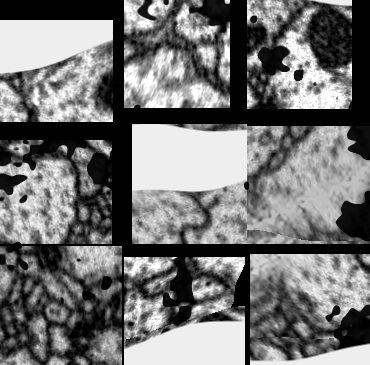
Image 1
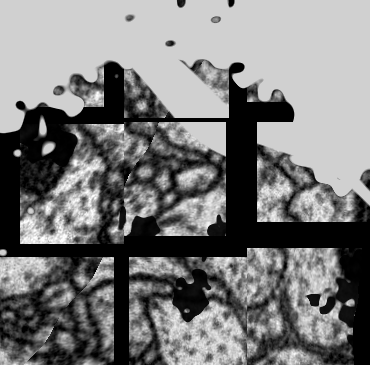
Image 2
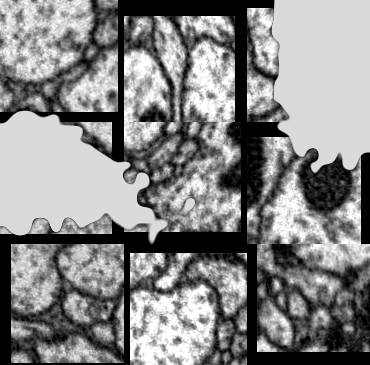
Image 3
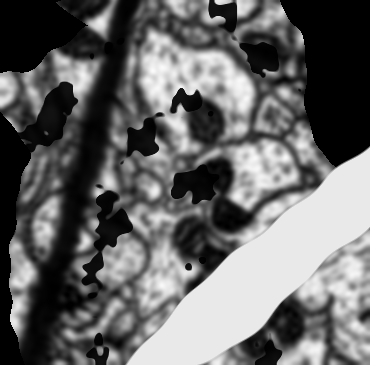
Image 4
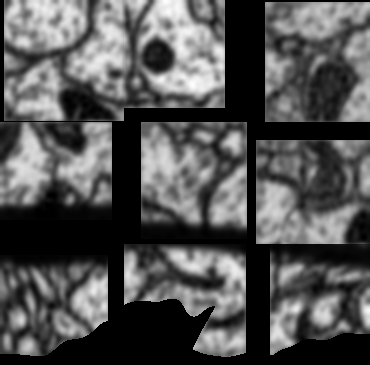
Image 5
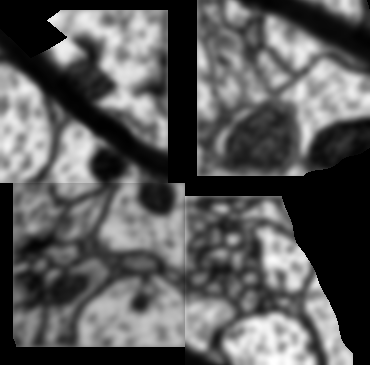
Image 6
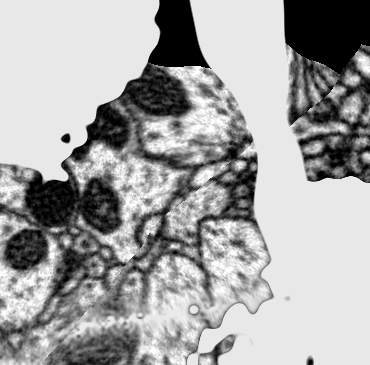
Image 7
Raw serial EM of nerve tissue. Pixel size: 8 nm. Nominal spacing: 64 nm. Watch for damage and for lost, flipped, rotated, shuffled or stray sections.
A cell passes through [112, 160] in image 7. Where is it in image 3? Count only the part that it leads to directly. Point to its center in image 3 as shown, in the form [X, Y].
[223, 182]

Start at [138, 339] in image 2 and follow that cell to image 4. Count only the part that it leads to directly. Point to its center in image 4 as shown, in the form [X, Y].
[124, 258]

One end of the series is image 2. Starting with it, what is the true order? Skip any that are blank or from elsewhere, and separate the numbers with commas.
2, 1, 3, 5, 6, 4, 7

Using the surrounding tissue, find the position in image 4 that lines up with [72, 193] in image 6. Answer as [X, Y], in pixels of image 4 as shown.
[279, 147]

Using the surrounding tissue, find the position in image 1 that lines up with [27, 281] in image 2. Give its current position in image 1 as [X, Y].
[80, 267]

